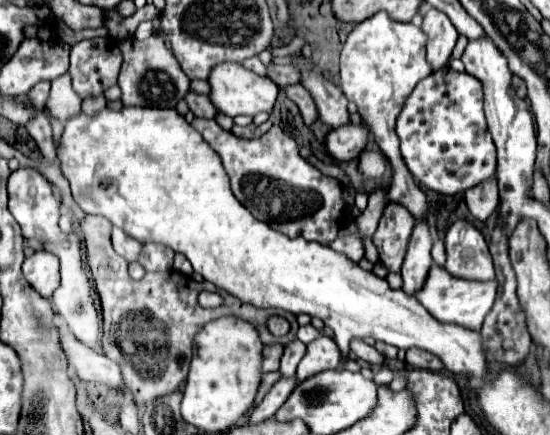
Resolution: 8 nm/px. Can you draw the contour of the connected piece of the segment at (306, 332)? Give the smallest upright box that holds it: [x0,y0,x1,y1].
[297,324,321,344]

